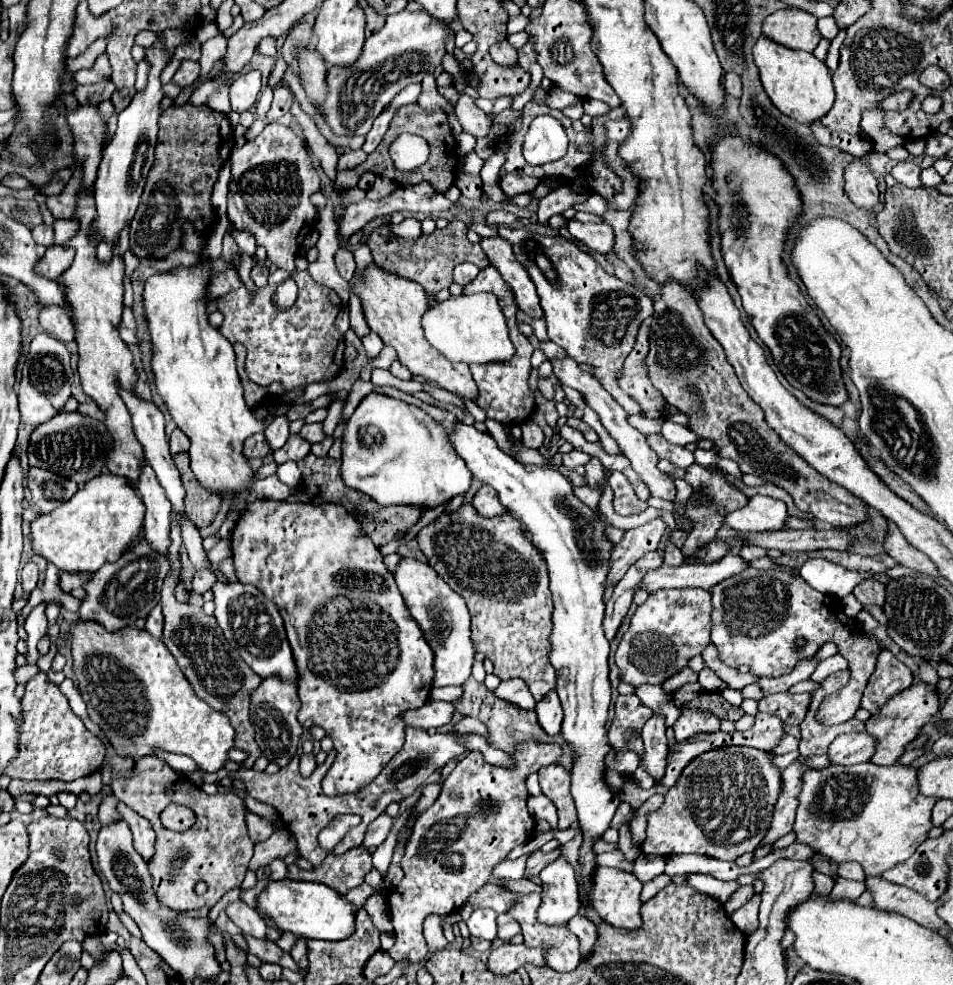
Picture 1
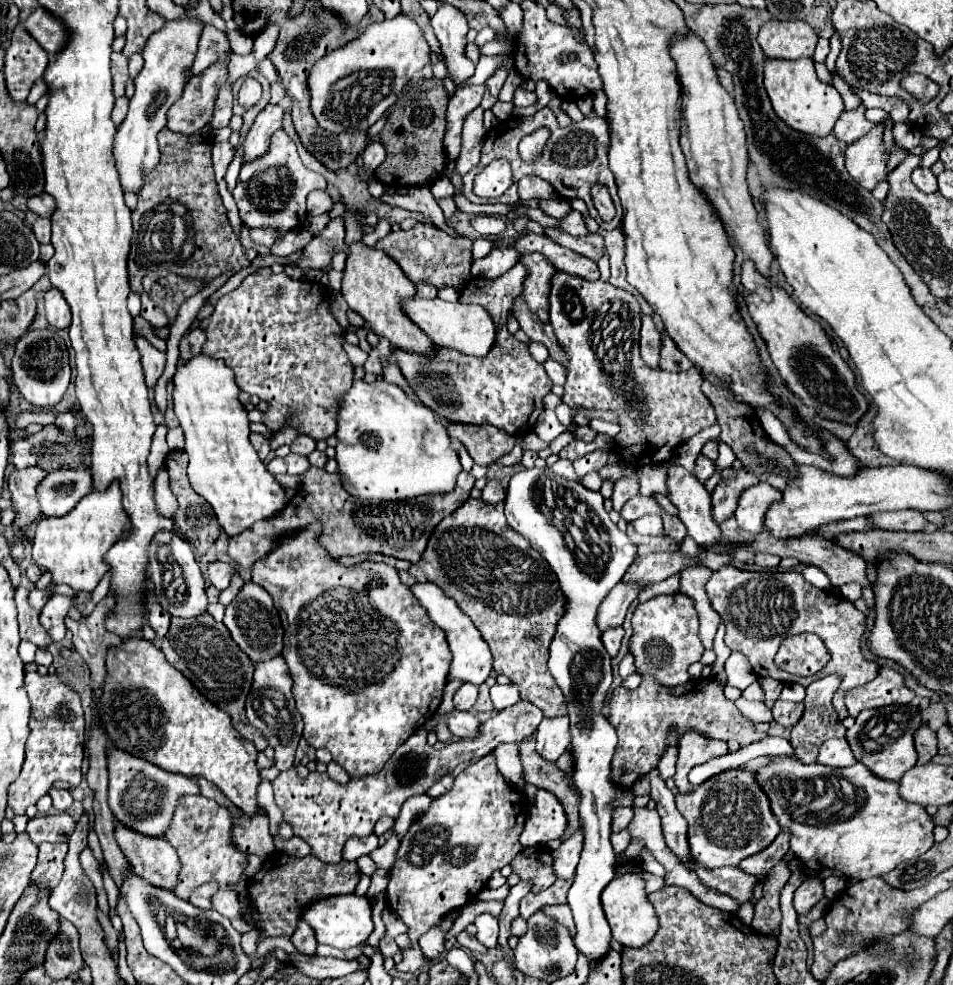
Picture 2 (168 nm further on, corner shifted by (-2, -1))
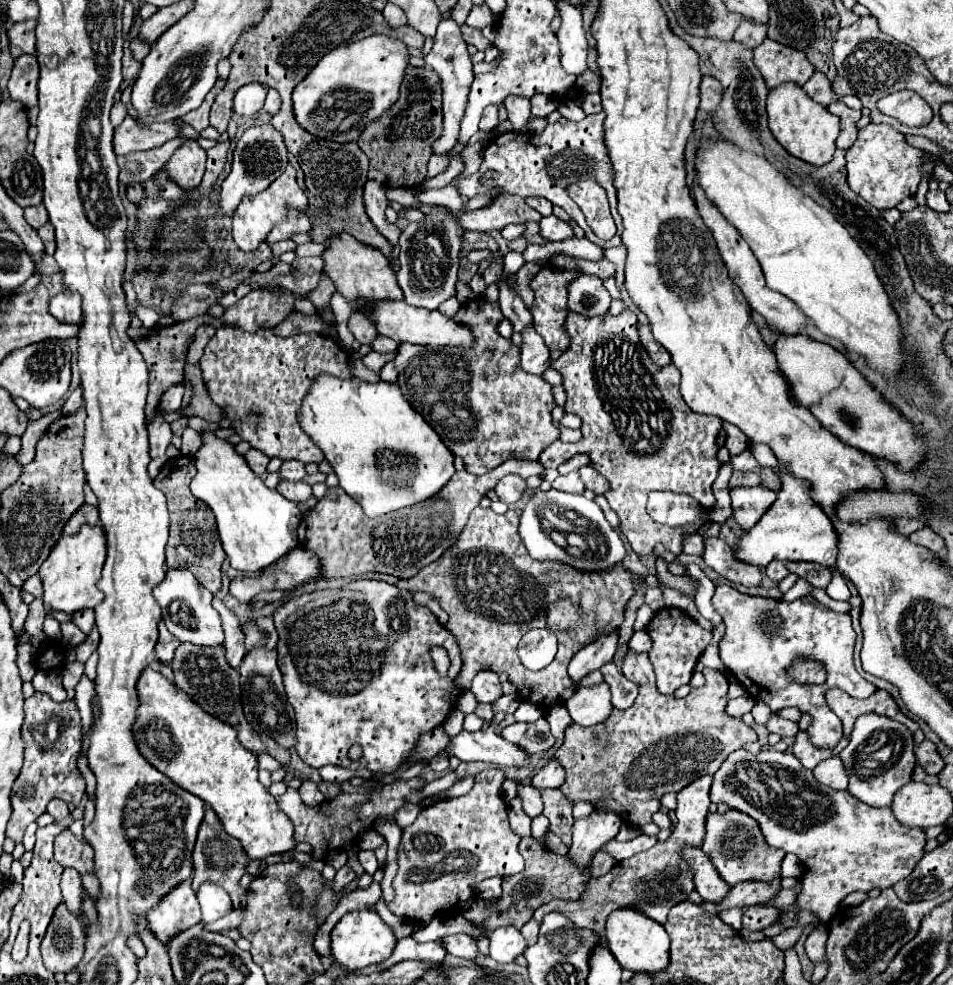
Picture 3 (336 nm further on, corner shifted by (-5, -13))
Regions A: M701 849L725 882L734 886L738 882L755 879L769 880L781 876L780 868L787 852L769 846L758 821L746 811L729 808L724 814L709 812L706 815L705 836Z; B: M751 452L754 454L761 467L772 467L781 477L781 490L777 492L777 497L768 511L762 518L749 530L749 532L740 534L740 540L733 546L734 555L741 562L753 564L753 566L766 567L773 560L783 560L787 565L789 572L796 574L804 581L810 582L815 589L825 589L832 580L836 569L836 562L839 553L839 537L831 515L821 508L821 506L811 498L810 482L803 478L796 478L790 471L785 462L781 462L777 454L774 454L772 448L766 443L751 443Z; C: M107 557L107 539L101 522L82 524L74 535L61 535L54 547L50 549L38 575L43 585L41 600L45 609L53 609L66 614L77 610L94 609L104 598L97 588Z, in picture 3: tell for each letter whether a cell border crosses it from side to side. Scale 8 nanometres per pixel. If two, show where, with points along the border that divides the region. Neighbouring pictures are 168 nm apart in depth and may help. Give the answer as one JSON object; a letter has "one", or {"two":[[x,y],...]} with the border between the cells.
{"A":"one","B":{"two":[[785,561],[815,561],[831,566],[834,569]]},"C":"one"}

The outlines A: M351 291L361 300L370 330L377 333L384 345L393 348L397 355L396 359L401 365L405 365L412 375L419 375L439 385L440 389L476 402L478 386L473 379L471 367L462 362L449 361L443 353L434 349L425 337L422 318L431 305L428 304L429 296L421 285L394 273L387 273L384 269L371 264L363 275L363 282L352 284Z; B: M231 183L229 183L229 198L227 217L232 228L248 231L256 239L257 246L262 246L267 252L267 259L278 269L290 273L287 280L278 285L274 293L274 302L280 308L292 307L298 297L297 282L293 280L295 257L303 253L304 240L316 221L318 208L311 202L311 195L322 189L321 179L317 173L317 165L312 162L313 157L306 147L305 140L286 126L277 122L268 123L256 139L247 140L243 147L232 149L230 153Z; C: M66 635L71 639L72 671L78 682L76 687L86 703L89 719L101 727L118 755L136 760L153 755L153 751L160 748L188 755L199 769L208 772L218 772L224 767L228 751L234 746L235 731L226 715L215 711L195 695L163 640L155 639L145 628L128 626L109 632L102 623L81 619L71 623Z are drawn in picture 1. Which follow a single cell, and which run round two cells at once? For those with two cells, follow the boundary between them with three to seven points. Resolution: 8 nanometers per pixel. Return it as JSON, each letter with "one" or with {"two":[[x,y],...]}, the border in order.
{"A":"one","B":"one","C":"one"}

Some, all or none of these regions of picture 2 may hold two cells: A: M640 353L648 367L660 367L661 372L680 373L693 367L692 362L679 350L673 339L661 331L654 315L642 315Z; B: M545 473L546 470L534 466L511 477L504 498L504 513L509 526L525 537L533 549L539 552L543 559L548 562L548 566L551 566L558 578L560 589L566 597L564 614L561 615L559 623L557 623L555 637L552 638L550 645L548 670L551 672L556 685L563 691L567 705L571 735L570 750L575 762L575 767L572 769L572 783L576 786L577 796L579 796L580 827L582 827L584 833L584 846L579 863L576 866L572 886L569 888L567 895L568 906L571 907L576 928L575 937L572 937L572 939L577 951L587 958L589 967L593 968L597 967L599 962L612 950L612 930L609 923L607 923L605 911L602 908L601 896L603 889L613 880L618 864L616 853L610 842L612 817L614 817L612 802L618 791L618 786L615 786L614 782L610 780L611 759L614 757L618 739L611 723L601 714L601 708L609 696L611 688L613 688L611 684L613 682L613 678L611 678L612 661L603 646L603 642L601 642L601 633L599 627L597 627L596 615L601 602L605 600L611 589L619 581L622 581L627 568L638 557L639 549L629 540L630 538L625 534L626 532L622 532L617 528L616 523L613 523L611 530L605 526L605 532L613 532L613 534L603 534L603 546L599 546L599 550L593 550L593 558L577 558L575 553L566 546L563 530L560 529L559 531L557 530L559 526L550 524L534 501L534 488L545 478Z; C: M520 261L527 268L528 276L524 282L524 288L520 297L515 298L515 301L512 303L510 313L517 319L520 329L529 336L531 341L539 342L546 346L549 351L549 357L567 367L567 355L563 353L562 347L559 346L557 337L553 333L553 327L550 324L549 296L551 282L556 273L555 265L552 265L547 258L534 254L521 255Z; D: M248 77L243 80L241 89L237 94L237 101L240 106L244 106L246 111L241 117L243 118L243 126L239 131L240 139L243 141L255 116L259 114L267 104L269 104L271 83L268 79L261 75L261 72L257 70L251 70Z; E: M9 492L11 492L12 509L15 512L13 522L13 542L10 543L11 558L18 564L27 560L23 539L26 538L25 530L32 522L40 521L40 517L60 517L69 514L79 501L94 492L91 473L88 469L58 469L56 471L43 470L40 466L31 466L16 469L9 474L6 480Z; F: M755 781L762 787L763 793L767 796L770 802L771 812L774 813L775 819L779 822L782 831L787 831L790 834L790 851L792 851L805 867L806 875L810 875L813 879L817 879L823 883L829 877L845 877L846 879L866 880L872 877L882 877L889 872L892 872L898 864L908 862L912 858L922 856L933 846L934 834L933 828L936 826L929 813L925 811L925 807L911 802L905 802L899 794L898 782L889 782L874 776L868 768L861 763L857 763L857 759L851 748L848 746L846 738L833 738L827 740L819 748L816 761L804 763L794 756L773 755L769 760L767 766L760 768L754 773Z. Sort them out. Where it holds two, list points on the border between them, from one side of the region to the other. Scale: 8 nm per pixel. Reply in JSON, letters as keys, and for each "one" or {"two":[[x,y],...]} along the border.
{"A":{"two":[[661,331],[662,345],[658,366]]},"B":"one","C":{"two":[[520,296],[540,319],[549,322]]},"D":{"two":[[248,77],[253,77],[260,84],[261,93],[258,100],[246,109]]},"E":{"two":[[50,471],[35,488],[35,496],[43,515]]},"F":{"two":[[816,762],[831,767],[846,767],[856,763]]}}

